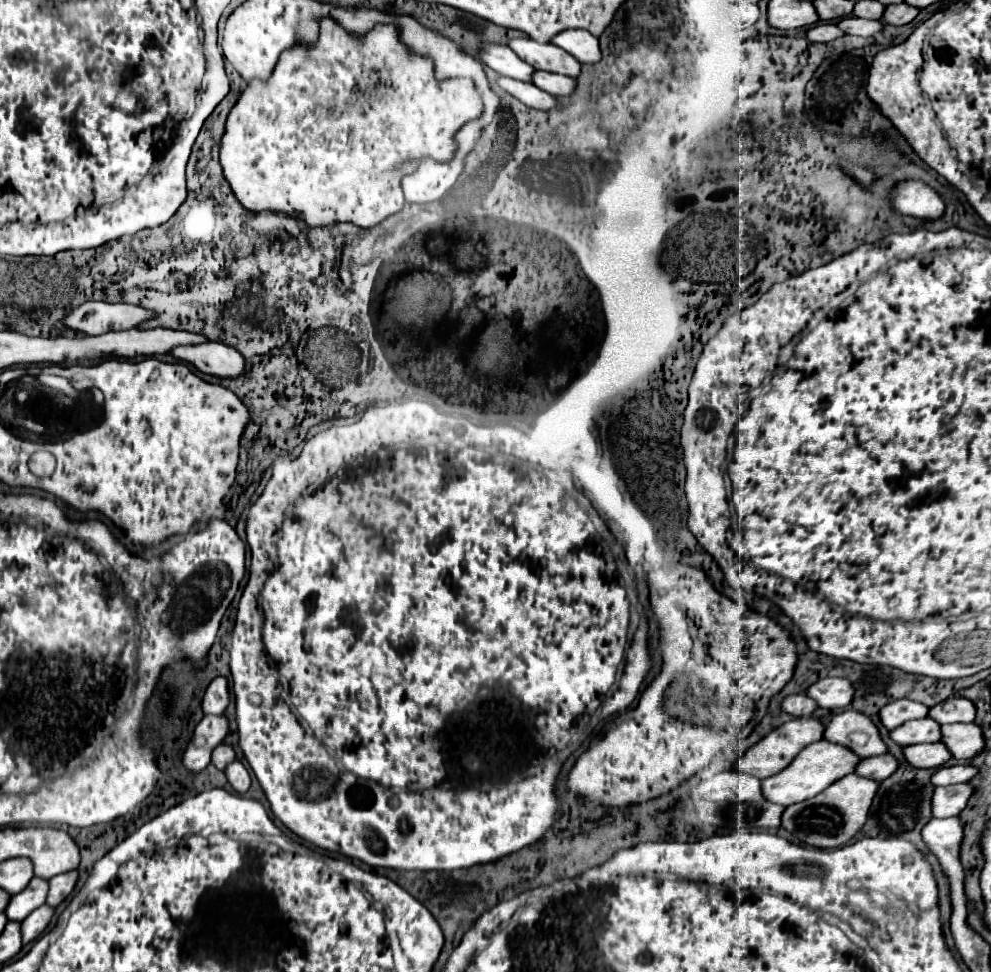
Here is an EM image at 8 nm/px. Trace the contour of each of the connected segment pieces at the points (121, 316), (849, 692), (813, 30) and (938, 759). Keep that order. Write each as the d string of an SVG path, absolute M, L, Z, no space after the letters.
M87 301L71 309L65 315L65 319L61 319L61 323L73 331L81 331L87 335L101 335L107 331L133 329L149 317L153 317L153 313L137 305Z
M827 677L807 687L805 695L811 695L811 699L823 709L843 709L853 699L853 687L847 679Z
M817 23L805 31L805 37L809 41L817 41L817 43L827 43L841 35L843 35L843 31L835 23Z
M921 743L921 745L903 747L903 757L913 767L937 769L951 759L951 753L943 743Z

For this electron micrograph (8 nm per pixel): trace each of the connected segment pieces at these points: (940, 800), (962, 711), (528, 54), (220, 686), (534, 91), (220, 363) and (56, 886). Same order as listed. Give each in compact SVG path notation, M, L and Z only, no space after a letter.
M969 783L935 787L933 803L931 803L933 817L953 817L953 815L959 815L961 809L965 807L967 799L971 797L971 793L973 793L973 787Z
M949 697L937 707L929 709L929 717L939 725L945 723L969 723L975 719L975 705L965 697Z
M517 37L517 39L509 39L507 45L535 69L561 73L567 77L579 75L581 63L573 55L569 55L567 51L563 51L561 47L553 43L539 43L531 37Z
M217 677L209 683L205 695L203 695L203 713L205 715L223 715L225 707L229 705L229 689L227 689L227 679Z
M499 77L497 79L499 87L503 87L507 93L511 93L515 99L519 99L521 103L525 103L527 107L533 109L553 109L557 105L555 97L541 91L539 87L535 87L533 83L521 83L517 79L509 79L509 77Z
M207 341L199 345L179 345L169 351L175 359L195 365L199 371L217 377L237 377L245 371L241 353L219 341Z
M69 871L69 873L61 873L57 877L51 877L49 879L47 905L57 907L73 891L75 883L77 883L77 871Z

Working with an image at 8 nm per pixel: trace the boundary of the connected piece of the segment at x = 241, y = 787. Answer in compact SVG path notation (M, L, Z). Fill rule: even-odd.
M233 761L225 767L225 775L231 783L231 787L237 791L237 793L245 793L249 787L251 787L251 777L247 773L247 769L243 767L243 763L239 761Z

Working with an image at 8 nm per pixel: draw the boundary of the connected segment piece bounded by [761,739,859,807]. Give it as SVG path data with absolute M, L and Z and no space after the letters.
M821 739L821 741L811 743L809 747L801 749L799 755L793 759L793 763L789 763L789 767L785 767L777 775L771 775L765 781L761 781L763 795L771 803L781 803L783 807L805 801L805 799L811 799L813 795L817 795L825 787L829 787L829 783L853 773L857 763L859 763L859 757L853 751L849 751L843 745L835 745L835 743L829 743L829 741Z

